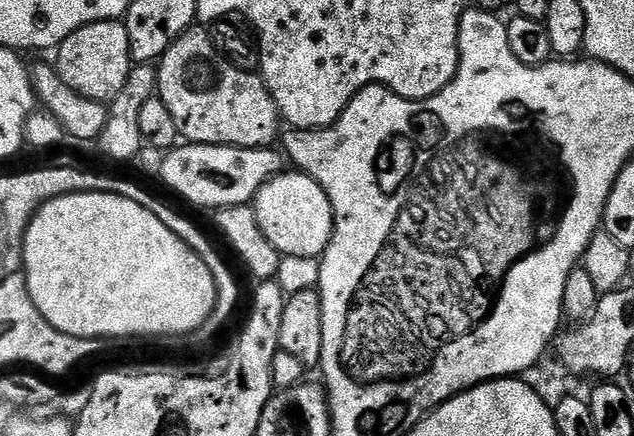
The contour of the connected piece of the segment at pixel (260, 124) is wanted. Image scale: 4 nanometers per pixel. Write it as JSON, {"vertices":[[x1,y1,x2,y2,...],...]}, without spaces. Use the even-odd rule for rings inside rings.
{"vertices":[[188,31,178,37,163,52,157,65,157,96,163,100,165,107,169,107,169,115,173,115,173,120,177,123,180,138,193,145,228,145,238,149,265,149,274,146,280,136,281,118,279,108,271,98,262,76,258,72,246,73,245,70,230,65,219,54,219,49,211,42,209,34,195,32]]}

